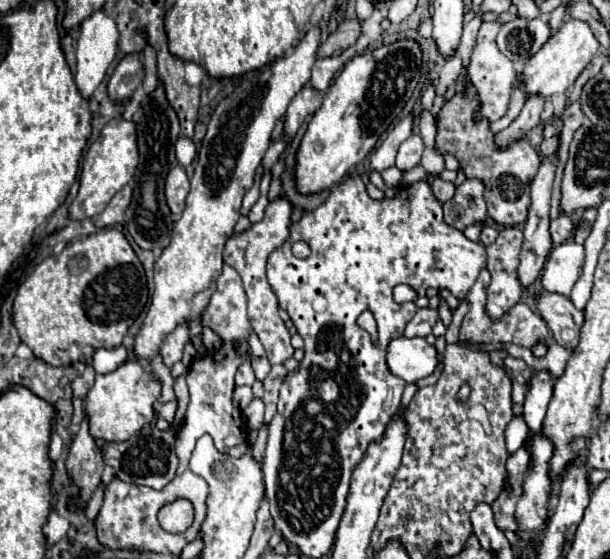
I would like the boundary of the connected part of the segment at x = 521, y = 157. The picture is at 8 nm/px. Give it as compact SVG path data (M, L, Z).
M471 87L467 93L455 93L445 101L439 123L437 123L437 151L451 153L459 159L461 169L467 177L477 177L485 183L485 201L489 217L499 225L521 225L527 221L527 211L531 205L529 187L539 171L541 159L537 149L527 141L517 141L509 149L499 151L493 143L493 133L489 131L487 121L475 121L473 111L477 109L477 95Z

